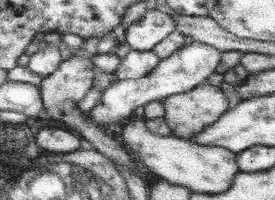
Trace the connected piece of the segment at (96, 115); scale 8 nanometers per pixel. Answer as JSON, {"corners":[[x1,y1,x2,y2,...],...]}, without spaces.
{"corners":[[193,41,191,44,183,45,174,55,160,60,159,65,149,75,139,79,119,80,111,84,95,104,87,116,95,125,110,132,112,128,119,126,119,123,135,112,140,106,163,101,171,96,194,91,196,87,203,86,211,74,217,72,222,62,222,52,213,48,210,44]]}

